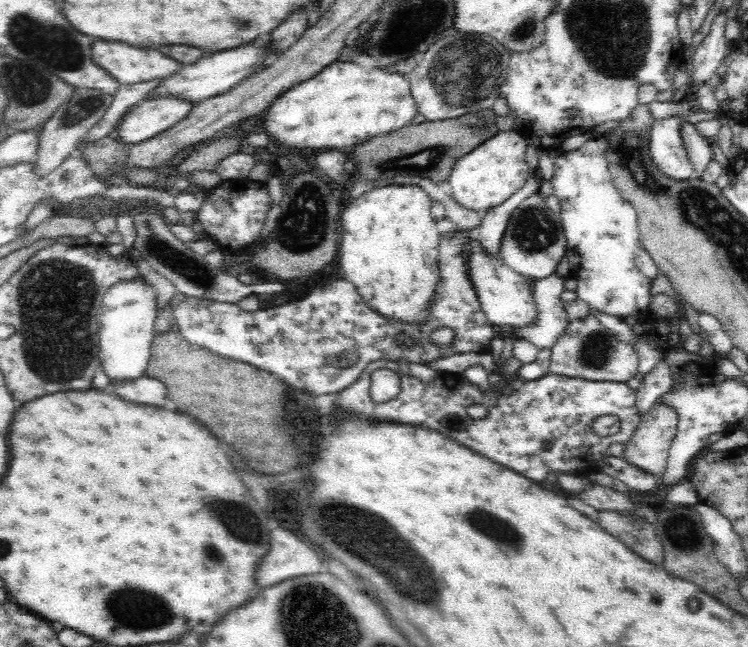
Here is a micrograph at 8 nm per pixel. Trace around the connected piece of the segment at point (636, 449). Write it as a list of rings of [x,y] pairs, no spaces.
[[[656,399],[654,404],[641,414],[641,421],[632,439],[625,445],[626,452],[622,457],[628,464],[640,470],[650,472],[660,478],[666,470],[669,451],[678,433],[678,413],[674,407]]]

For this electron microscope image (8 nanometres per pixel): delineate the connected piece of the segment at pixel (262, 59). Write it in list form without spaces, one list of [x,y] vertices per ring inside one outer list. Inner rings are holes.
[[[260,36],[260,38],[256,38],[248,46],[240,46],[240,48],[212,53],[209,58],[200,58],[192,64],[183,65],[178,72],[163,79],[154,90],[150,90],[150,94],[146,95],[144,99],[154,100],[154,98],[173,96],[178,100],[199,103],[200,101],[224,94],[234,88],[238,82],[244,80],[248,74],[251,74],[253,68],[258,63],[266,64],[268,56],[271,56],[269,54],[269,38],[268,36]]]

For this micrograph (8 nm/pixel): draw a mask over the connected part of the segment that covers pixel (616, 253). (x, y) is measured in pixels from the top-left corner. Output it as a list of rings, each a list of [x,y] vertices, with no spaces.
[[[609,132],[604,133],[604,135],[599,136],[597,139],[588,139],[582,146],[576,148],[576,150],[565,151],[554,161],[554,175],[551,183],[554,189],[554,195],[558,198],[558,202],[561,206],[560,216],[562,219],[563,232],[567,240],[565,254],[569,258],[571,268],[569,274],[570,277],[574,278],[577,282],[576,292],[578,297],[588,303],[592,312],[598,311],[602,312],[602,314],[610,314],[610,316],[618,316],[621,318],[628,316],[629,314],[636,315],[639,319],[647,318],[648,316],[652,316],[648,306],[652,297],[648,293],[648,290],[651,288],[651,284],[649,283],[650,279],[646,278],[634,265],[634,256],[642,247],[637,239],[638,236],[640,236],[640,232],[638,224],[636,224],[636,211],[632,208],[632,205],[621,197],[621,194],[613,185],[612,175],[610,174],[606,159],[604,158],[605,146],[607,145],[607,142],[605,142],[605,136],[608,133]]]

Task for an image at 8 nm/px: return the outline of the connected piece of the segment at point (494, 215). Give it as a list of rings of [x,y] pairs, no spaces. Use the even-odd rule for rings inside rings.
[[[530,174],[522,188],[506,200],[506,202],[491,208],[482,214],[481,228],[475,232],[475,237],[480,241],[484,252],[499,254],[500,239],[504,236],[508,221],[516,207],[526,198],[538,194],[541,183],[536,180],[534,174]]]

